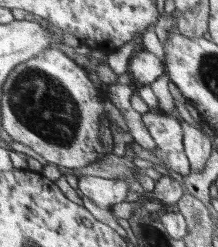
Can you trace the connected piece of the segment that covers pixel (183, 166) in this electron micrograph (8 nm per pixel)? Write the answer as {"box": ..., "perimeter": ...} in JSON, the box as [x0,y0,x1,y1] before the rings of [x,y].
{"box":[143,110,193,177],"perimeter":[[[160,110],[158,113],[144,113],[143,120],[159,145],[157,149],[152,149],[152,154],[161,158],[167,169],[183,177],[190,174],[193,169],[185,150],[185,133],[180,117]]]}

